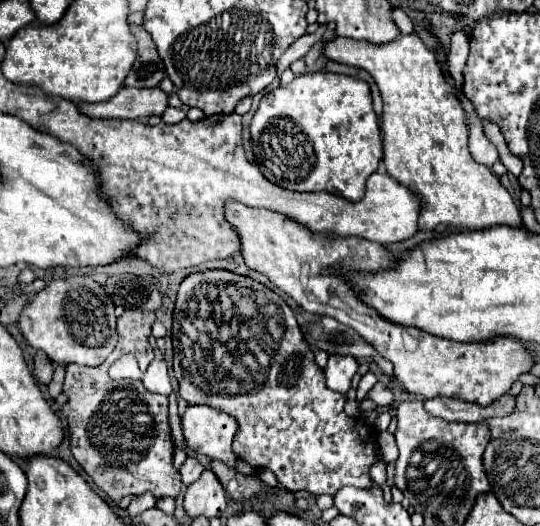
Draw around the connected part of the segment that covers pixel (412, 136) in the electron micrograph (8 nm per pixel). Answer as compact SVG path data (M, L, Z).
M400 36L398 40L382 46L370 42L354 42L348 38L334 38L324 46L324 54L336 62L364 68L376 82L382 100L382 132L384 132L384 164L388 174L410 188L424 202L424 210L418 214L420 230L434 230L434 226L444 224L456 230L484 230L492 226L524 226L518 206L514 204L510 192L500 184L498 176L484 164L474 162L468 152L468 126L466 114L454 94L454 88L446 82L436 56L426 48L426 44L416 36Z

